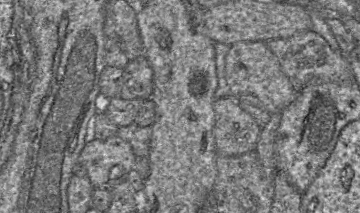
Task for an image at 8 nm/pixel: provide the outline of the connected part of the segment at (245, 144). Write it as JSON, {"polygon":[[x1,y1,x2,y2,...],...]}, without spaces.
{"polygon":[[232,96,216,99,214,138,218,155,238,156,255,150,261,128]]}

